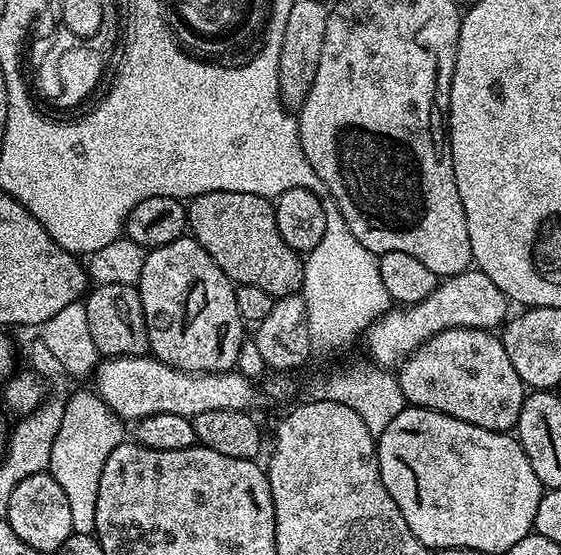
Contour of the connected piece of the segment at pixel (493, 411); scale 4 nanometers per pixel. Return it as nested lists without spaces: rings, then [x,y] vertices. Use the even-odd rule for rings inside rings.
[[[486,329],[441,331],[402,361],[397,378],[408,406],[453,415],[453,419],[498,433],[514,430],[519,424],[525,386],[517,371],[513,371],[502,340],[494,332]]]

